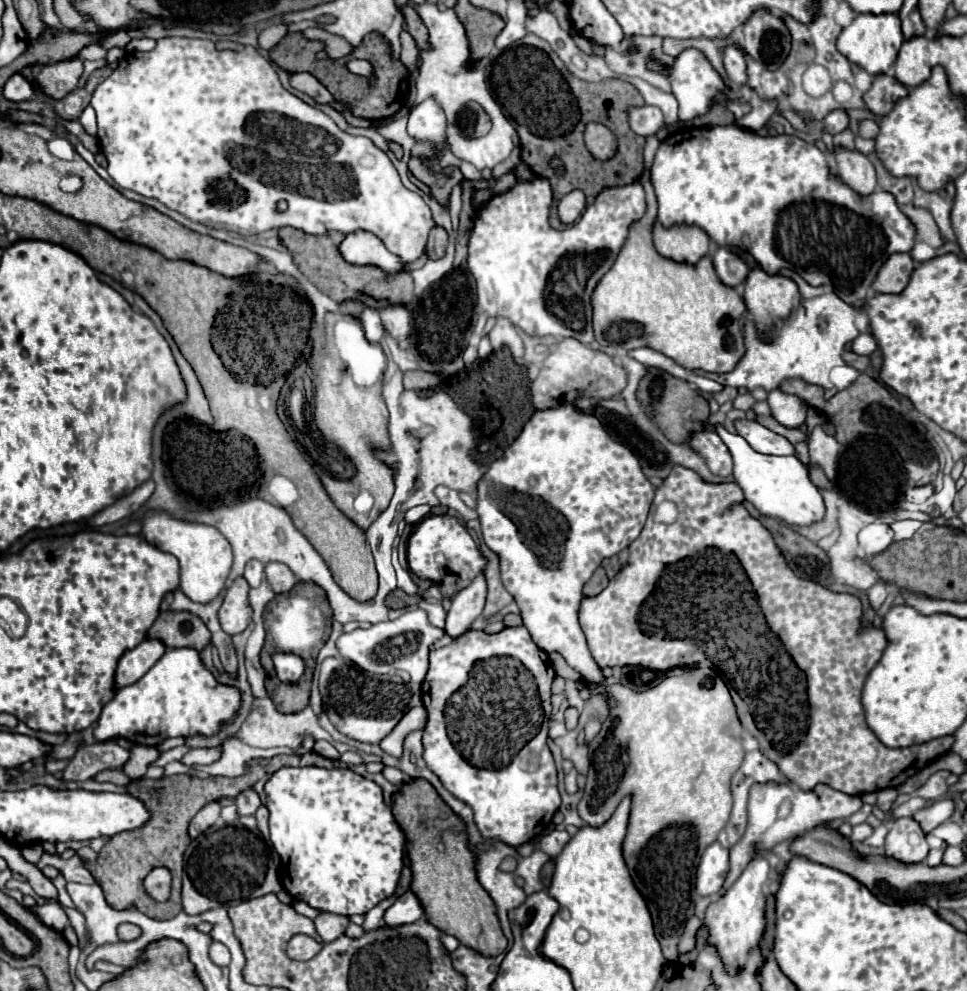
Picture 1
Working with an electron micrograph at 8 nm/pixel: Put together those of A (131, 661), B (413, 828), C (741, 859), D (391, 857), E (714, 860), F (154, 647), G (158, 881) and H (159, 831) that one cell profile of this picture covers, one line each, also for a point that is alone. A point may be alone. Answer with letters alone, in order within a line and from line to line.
A F
B
C
D
E
G
H

